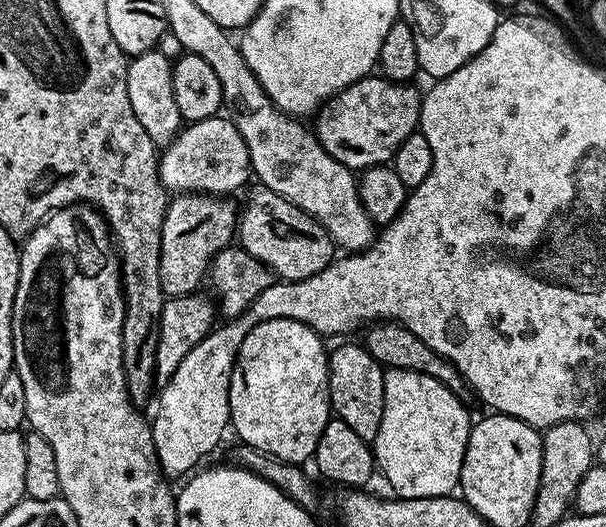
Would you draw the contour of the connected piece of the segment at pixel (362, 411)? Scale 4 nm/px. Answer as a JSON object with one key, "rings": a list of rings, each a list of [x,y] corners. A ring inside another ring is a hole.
{"rings":[[[342,343],[329,352],[330,405],[333,414],[342,419],[364,442],[373,444],[380,429],[380,417],[384,413],[384,368],[368,354],[365,346]]]}

